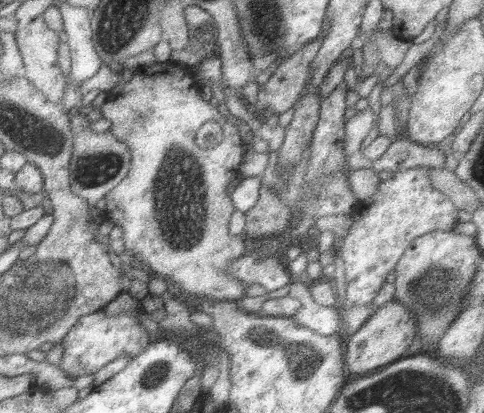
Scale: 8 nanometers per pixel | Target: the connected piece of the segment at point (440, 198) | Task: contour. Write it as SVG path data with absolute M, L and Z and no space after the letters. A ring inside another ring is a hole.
M413 167L395 171L391 179L379 183L373 197L359 201L359 205L351 213L353 223L349 227L349 233L343 237L343 245L337 251L343 261L347 281L347 295L335 305L339 321L343 323L341 337L345 339L345 343L363 323L367 323L371 315L375 315L377 307L373 309L371 303L409 243L421 235L435 231L451 233L457 227L459 211L445 195L431 187L427 169L429 167Z

